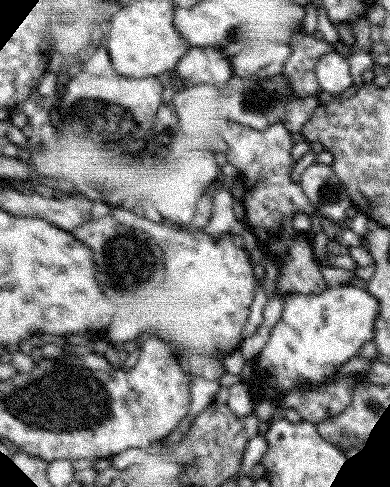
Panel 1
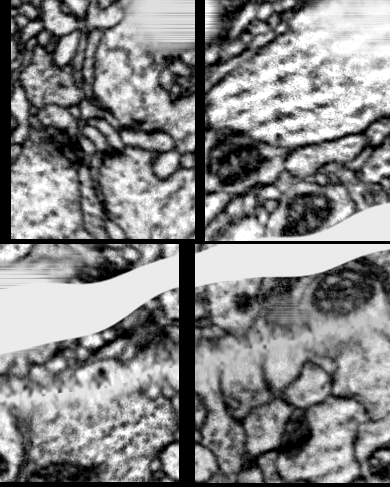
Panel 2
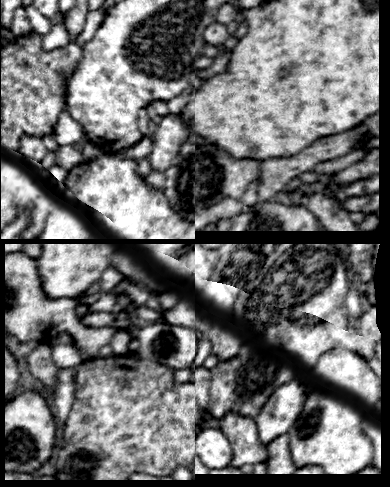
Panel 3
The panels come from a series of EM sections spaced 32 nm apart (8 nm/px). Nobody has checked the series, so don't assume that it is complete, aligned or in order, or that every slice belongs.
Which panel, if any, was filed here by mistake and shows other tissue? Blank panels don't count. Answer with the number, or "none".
none

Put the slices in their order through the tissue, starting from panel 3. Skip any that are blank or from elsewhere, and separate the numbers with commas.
3, 1, 2

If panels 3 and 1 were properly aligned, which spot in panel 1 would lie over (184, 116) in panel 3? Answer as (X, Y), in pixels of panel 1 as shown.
(101, 331)

